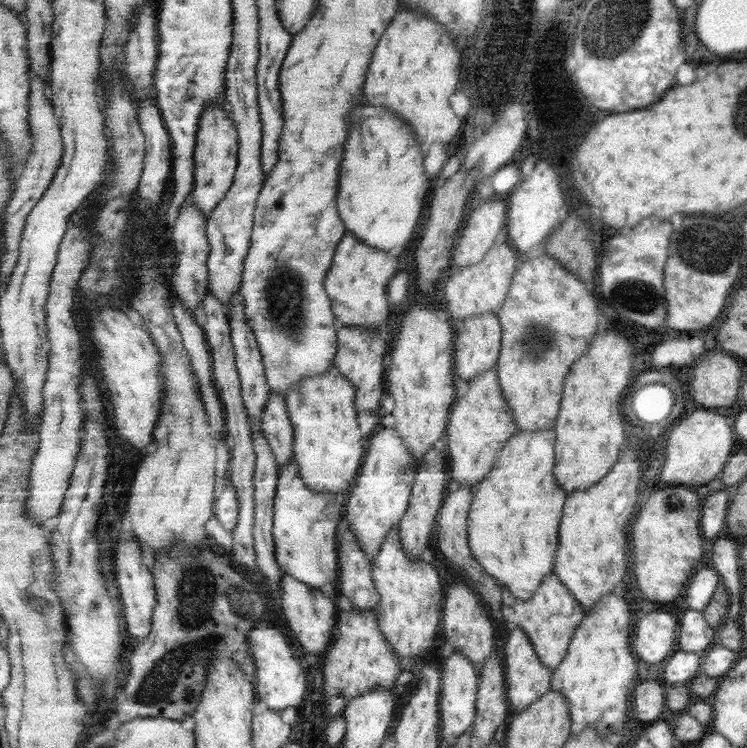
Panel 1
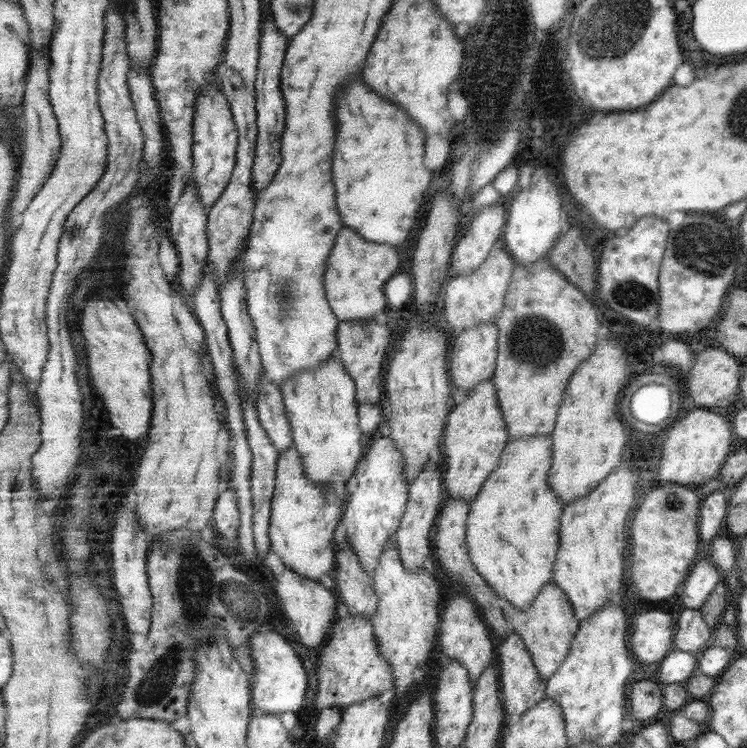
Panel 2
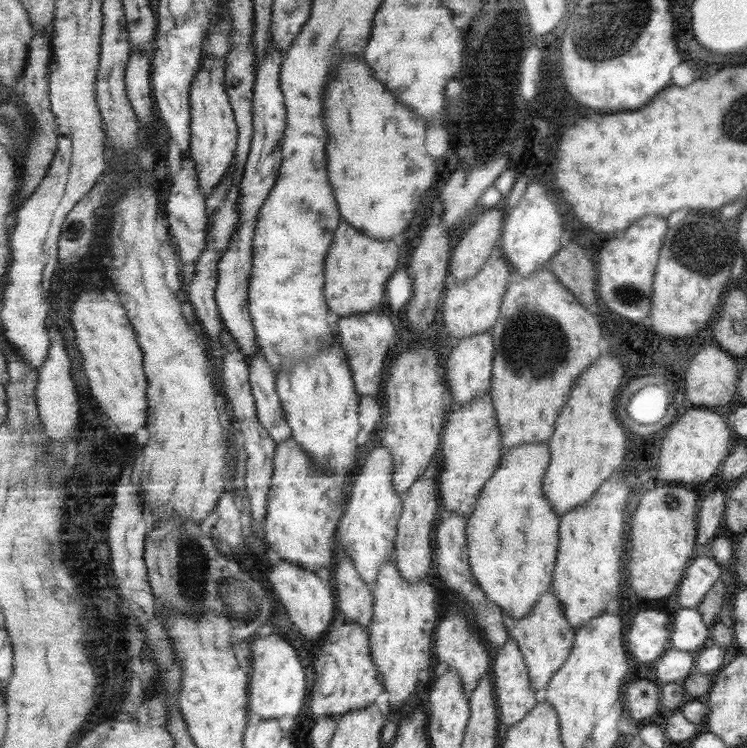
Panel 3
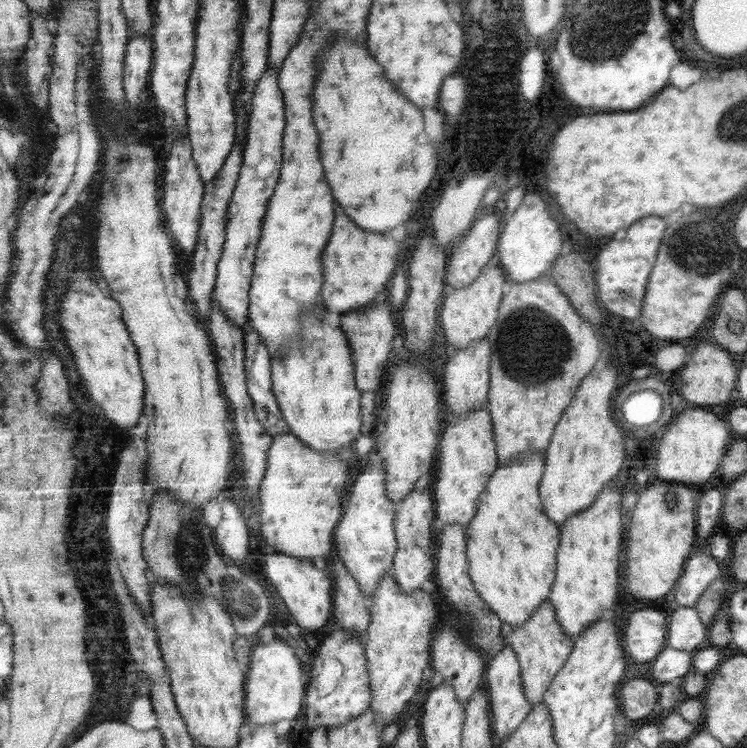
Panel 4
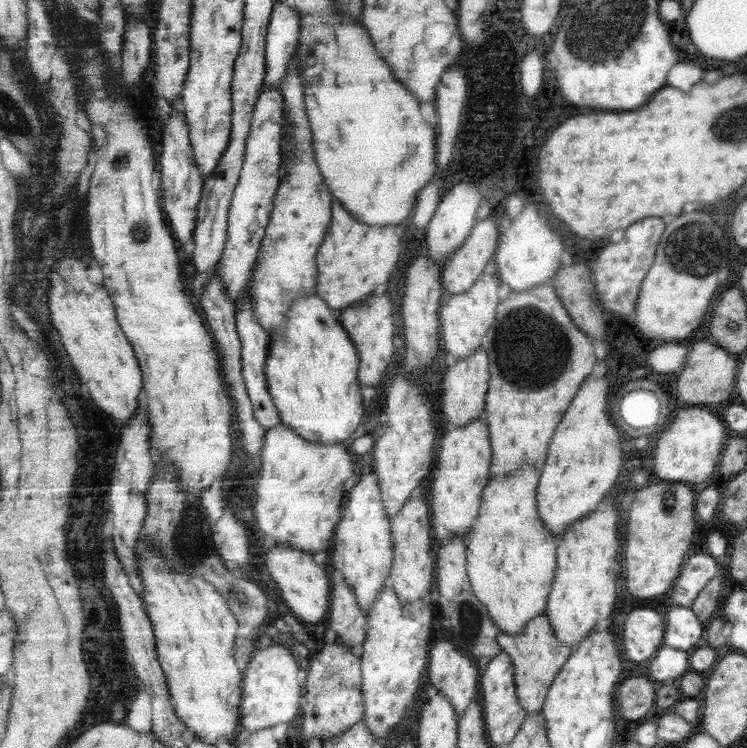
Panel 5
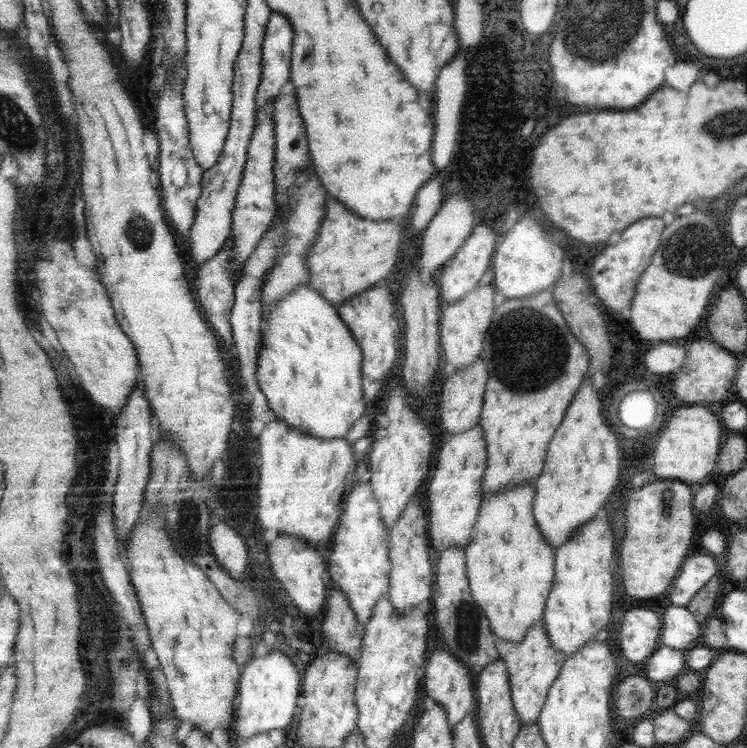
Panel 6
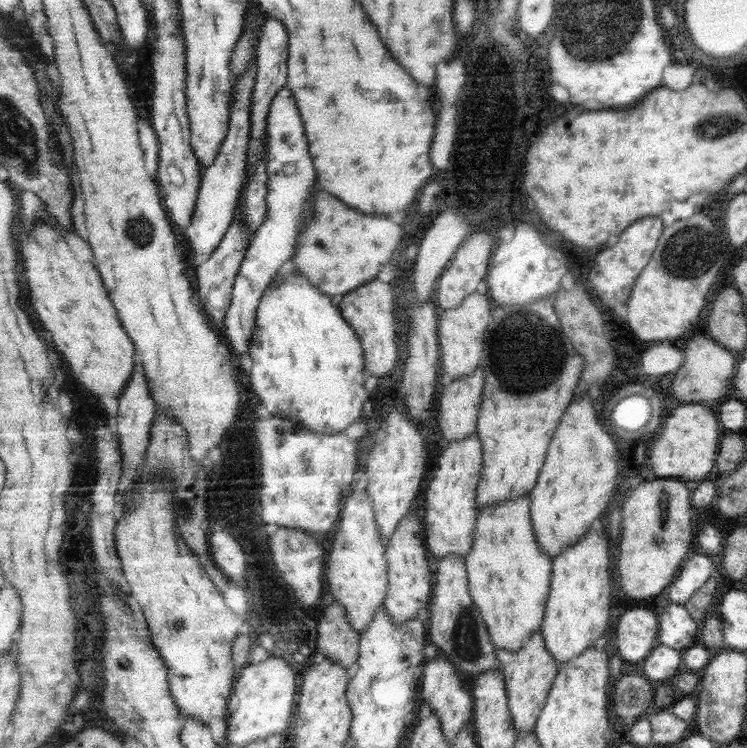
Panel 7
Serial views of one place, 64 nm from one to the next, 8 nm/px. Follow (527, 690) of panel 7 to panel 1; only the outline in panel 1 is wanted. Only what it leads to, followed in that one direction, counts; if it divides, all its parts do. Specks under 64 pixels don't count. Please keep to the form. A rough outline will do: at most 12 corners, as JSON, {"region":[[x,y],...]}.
{"region":[[552,572],[531,600],[504,588],[506,623],[521,627],[543,664],[566,658],[586,617]]}

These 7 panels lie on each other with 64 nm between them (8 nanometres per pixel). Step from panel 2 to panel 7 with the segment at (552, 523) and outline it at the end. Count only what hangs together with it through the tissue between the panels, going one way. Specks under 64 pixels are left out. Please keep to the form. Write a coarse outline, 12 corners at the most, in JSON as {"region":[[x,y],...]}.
{"region":[[523,499],[481,509],[465,558],[497,650],[542,630],[555,558]]}

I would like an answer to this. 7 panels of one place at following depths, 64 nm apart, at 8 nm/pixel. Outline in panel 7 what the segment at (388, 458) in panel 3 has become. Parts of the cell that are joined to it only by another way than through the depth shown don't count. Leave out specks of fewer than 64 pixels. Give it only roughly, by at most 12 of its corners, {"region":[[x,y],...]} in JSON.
{"region":[[367,490],[347,498],[327,599],[361,635],[384,606],[387,543]]}

